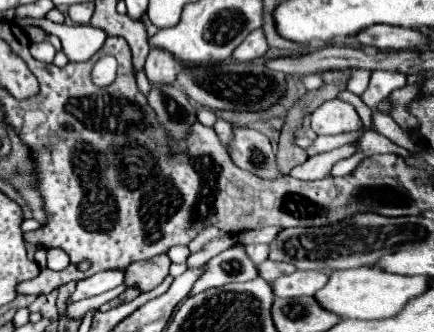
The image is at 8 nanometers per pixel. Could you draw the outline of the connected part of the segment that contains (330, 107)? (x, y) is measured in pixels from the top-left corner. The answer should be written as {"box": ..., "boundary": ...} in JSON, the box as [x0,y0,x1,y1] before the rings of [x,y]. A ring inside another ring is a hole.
{"box":[312,98,362,134],"boundary":[[[338,98],[324,102],[312,112],[312,130],[316,134],[340,134],[358,128],[362,128],[362,122],[354,106]]]}

